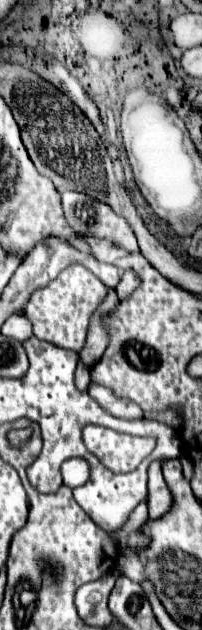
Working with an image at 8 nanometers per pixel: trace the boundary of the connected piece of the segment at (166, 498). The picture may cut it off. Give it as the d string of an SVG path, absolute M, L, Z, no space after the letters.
M155 460L151 462L151 476L149 476L149 514L151 518L159 518L163 516L167 510L171 510L171 504L175 502L165 480L163 480L163 474L161 474L161 464L165 460Z

